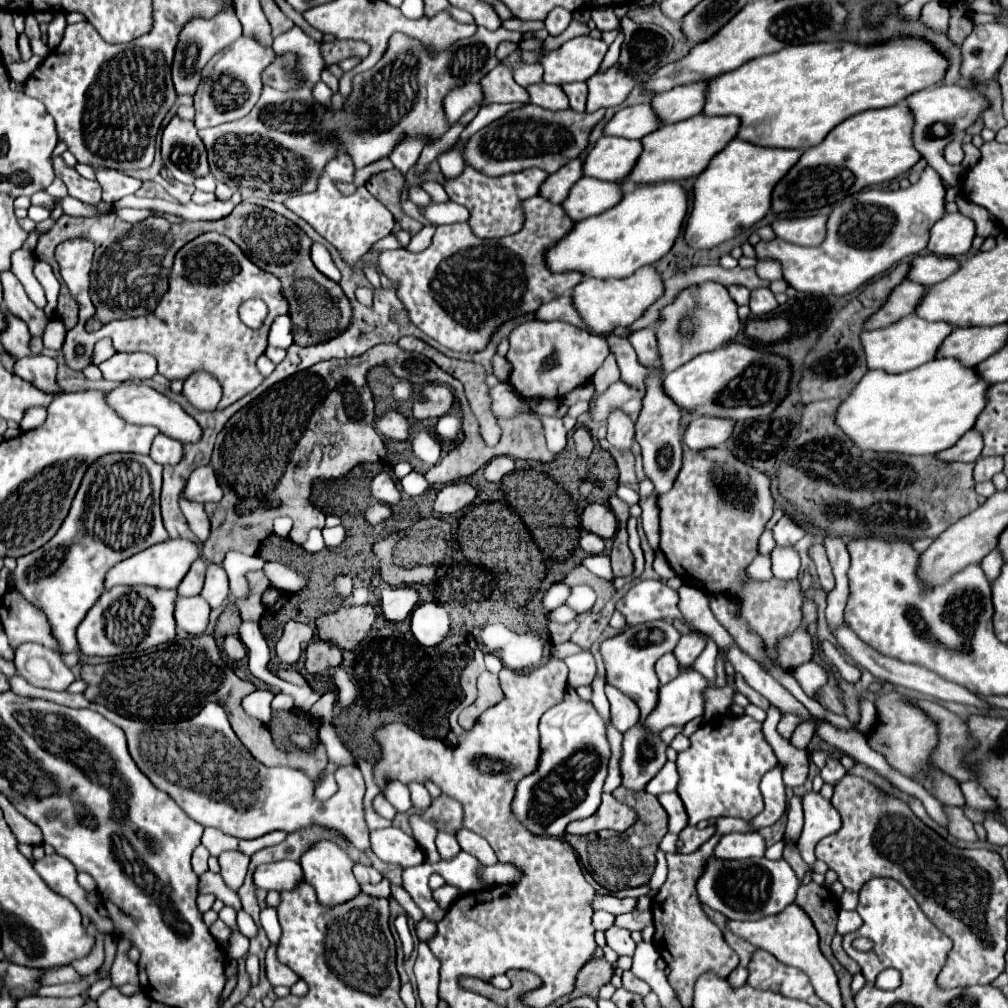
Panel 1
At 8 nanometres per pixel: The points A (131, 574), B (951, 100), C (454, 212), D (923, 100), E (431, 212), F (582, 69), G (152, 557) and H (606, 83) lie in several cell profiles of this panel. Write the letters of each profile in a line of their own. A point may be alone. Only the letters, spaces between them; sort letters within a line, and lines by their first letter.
A G
B D
C E
F
H

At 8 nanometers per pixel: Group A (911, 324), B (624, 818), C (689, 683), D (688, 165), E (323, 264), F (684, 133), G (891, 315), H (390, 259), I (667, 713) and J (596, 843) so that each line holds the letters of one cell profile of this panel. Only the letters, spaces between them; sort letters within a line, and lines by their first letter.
A
B
C I
D F
E
G
H
J

